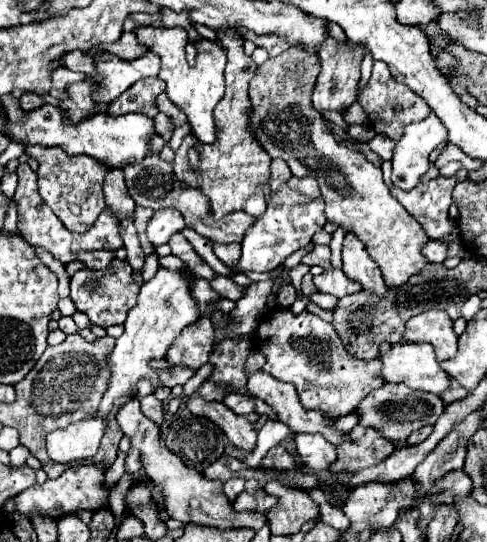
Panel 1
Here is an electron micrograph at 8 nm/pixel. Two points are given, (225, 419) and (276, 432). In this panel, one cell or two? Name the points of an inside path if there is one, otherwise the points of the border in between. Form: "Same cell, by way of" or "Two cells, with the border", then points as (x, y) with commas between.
Two cells, with the border (245, 454), (252, 452), (256, 448), (259, 432), (261, 431), (261, 428), (263, 428), (263, 426), (268, 422), (268, 420)

